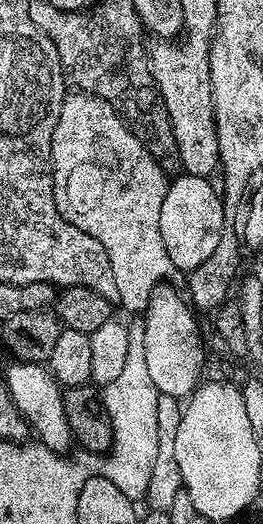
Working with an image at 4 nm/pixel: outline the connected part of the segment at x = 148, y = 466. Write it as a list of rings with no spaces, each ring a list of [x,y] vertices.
[[[133,317],[127,326],[127,365],[123,365],[119,377],[103,389],[105,406],[109,408],[113,426],[113,450],[100,460],[100,474],[112,483],[125,485],[128,479],[137,479],[137,495],[144,497],[159,452],[158,391],[151,381],[146,364],[146,350],[143,349],[144,318]]]

